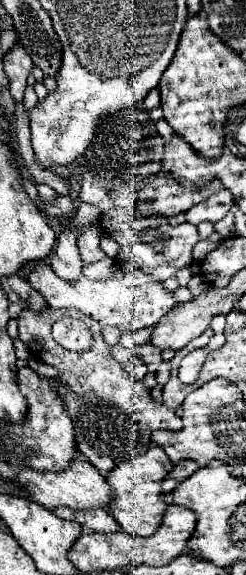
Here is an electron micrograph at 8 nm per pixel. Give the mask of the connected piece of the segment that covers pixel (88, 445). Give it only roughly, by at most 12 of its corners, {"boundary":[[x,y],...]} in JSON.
{"boundary":[[74,309],[34,311],[32,355],[58,369],[54,389],[76,451],[102,475],[144,453],[182,419],[94,345],[58,345]]}

